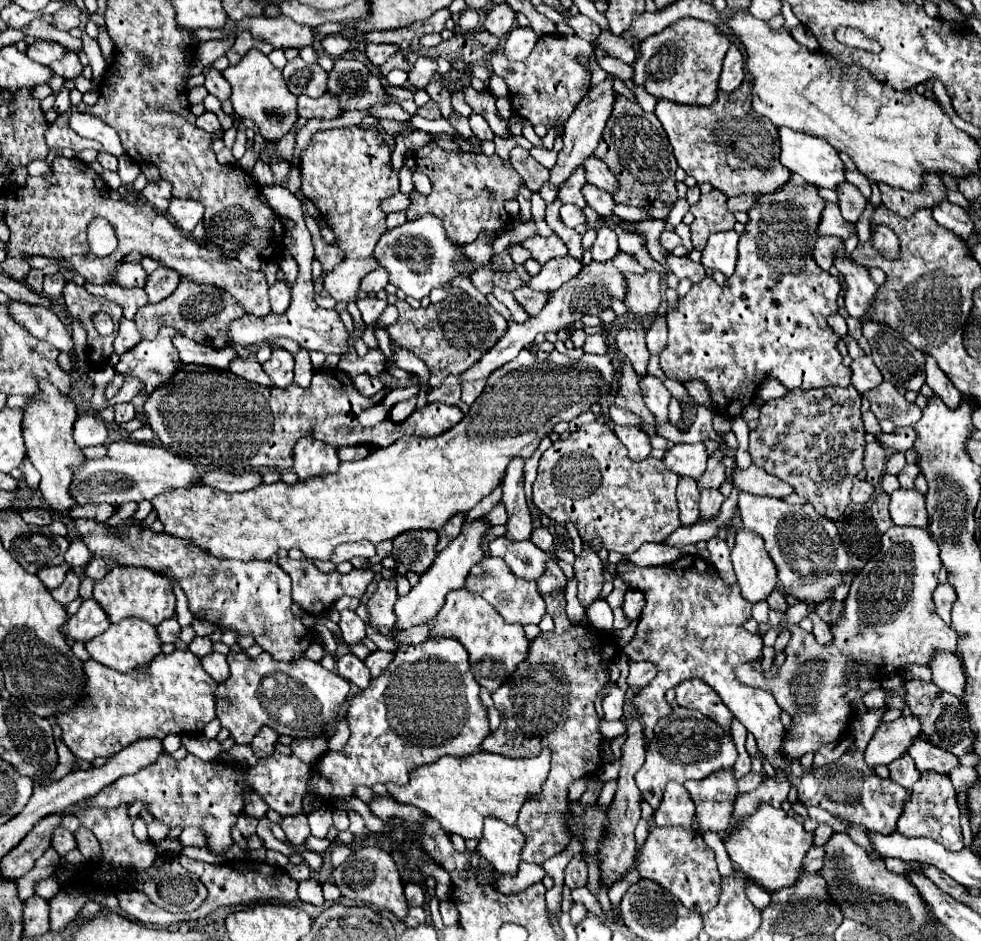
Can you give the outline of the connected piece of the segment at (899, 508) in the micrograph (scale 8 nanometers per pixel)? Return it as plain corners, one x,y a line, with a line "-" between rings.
896,489
890,495
890,515
894,525
926,527
926,497
918,489

